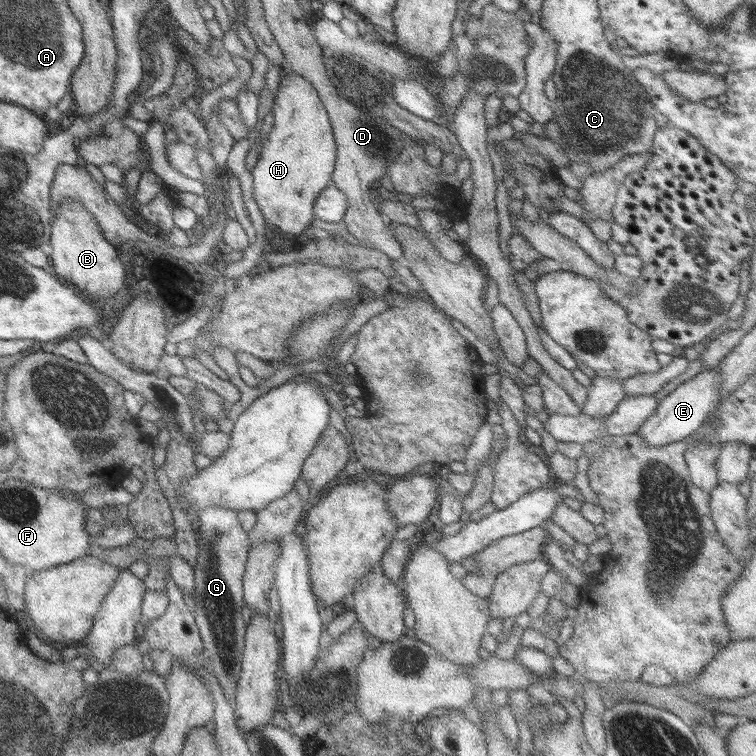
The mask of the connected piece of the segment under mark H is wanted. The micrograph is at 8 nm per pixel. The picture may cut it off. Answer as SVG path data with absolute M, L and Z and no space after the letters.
M283 71L279 74L279 89L275 93L271 112L273 113L272 127L266 129L267 138L262 142L257 154L257 162L250 173L252 197L264 221L269 224L272 234L289 240L307 229L307 225L311 222L315 197L331 184L330 176L333 171L336 146L326 110L322 108L317 92L301 77Z

